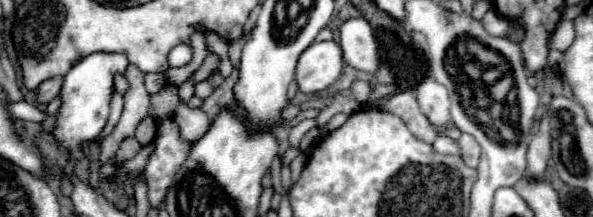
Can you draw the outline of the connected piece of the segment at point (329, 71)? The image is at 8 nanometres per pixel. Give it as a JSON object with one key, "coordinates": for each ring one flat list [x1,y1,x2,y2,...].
{"coordinates":[[335,41,313,43,297,65,297,85,303,93,319,93,331,87,343,69,343,51]]}

